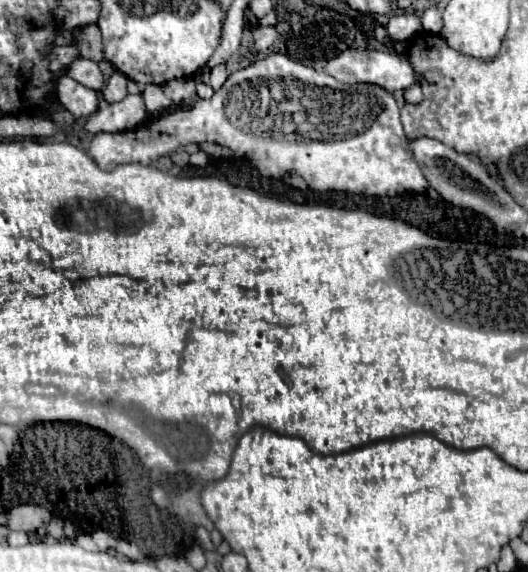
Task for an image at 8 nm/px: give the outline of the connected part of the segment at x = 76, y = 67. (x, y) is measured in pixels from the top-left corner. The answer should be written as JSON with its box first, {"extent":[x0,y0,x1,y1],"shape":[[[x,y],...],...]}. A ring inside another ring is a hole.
{"extent":[66,60,104,92],"shape":[[[74,60],[70,64],[70,68],[66,70],[66,74],[70,78],[74,78],[76,82],[80,82],[82,86],[86,86],[90,90],[96,90],[96,92],[104,84],[104,76],[98,70],[98,64],[96,62],[90,62],[90,60]]]}

